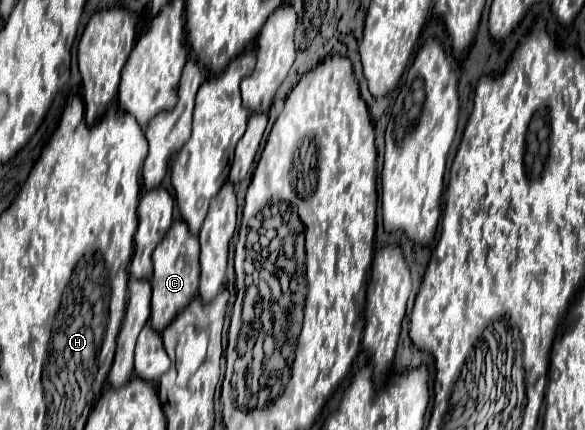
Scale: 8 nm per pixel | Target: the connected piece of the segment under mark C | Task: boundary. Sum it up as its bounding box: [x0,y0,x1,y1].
[150,222,200,332]

